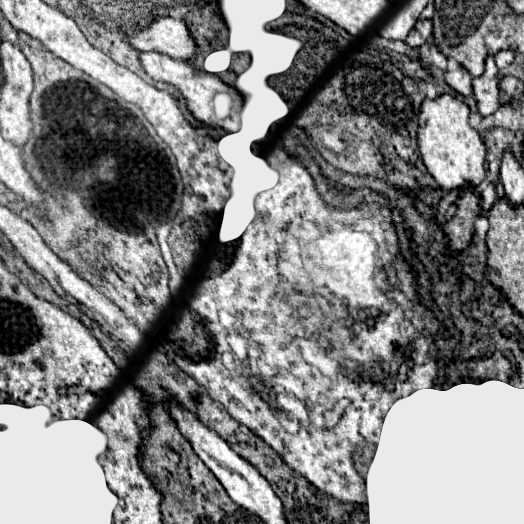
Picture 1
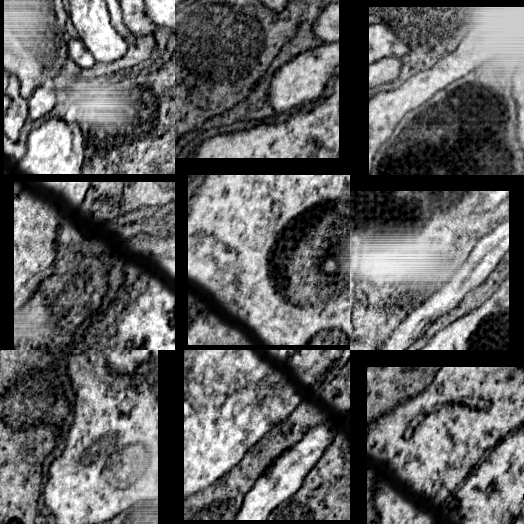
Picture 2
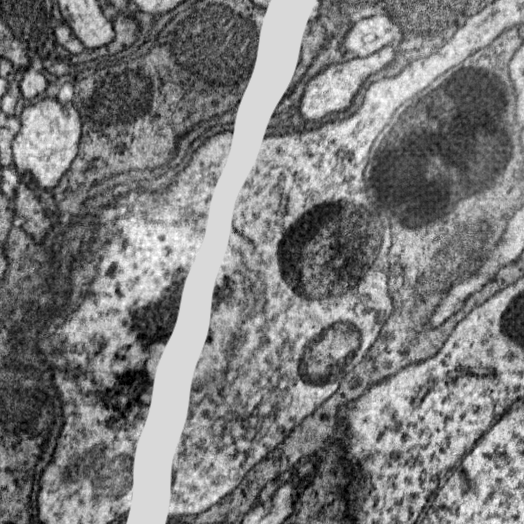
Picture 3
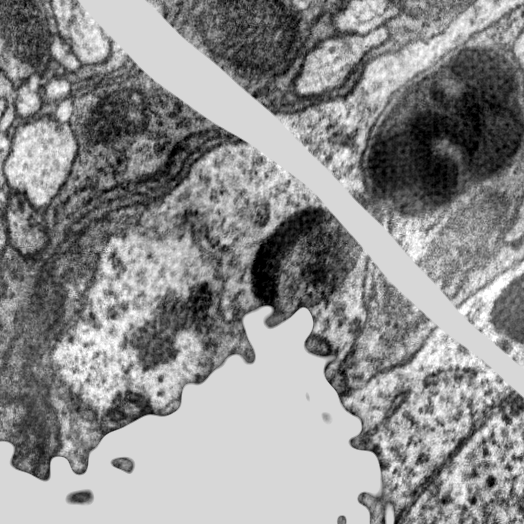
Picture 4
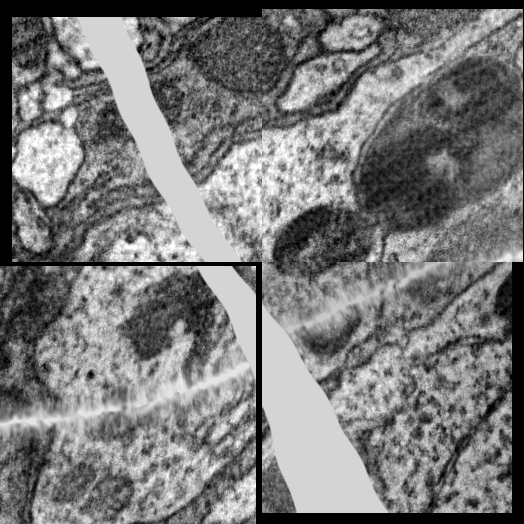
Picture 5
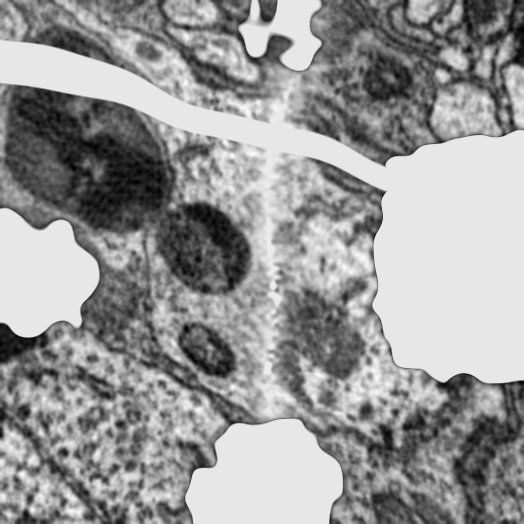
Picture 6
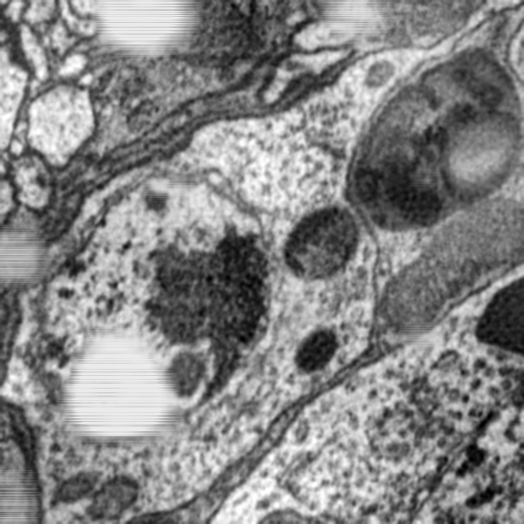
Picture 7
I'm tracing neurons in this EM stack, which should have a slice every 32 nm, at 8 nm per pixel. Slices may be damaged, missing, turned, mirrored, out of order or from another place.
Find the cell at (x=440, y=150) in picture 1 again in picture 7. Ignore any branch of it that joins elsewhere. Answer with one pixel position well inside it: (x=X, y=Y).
(x=62, y=121)

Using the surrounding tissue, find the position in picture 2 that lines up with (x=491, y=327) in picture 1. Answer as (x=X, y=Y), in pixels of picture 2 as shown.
(x=51, y=325)

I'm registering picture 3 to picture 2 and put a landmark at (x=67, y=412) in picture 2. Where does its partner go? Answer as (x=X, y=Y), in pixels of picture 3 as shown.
(x=58, y=422)

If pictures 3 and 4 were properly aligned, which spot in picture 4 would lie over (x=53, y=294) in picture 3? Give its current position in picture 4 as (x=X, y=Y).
(x=54, y=316)

